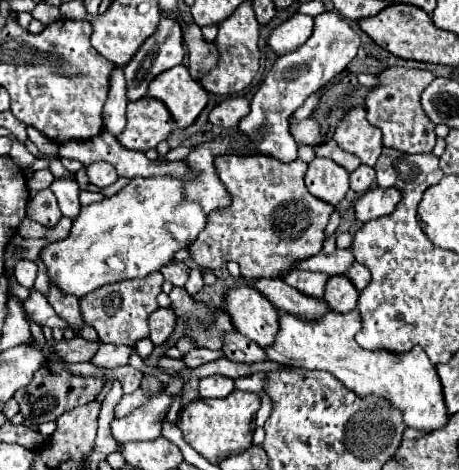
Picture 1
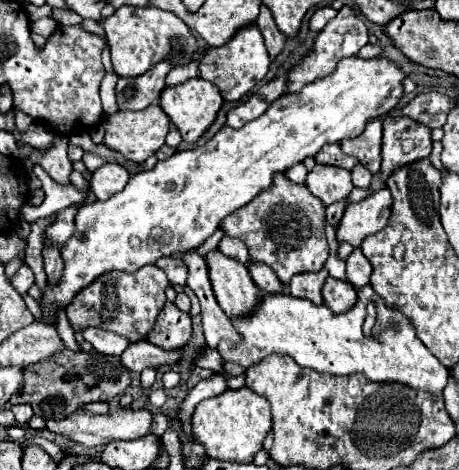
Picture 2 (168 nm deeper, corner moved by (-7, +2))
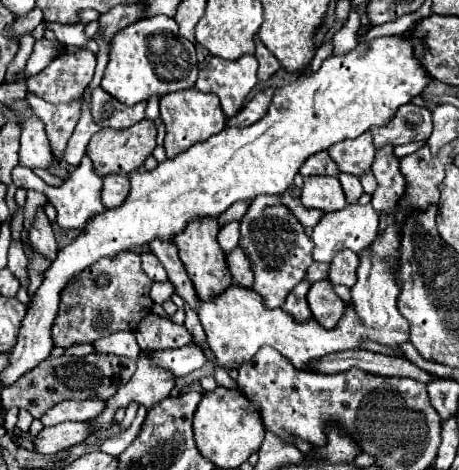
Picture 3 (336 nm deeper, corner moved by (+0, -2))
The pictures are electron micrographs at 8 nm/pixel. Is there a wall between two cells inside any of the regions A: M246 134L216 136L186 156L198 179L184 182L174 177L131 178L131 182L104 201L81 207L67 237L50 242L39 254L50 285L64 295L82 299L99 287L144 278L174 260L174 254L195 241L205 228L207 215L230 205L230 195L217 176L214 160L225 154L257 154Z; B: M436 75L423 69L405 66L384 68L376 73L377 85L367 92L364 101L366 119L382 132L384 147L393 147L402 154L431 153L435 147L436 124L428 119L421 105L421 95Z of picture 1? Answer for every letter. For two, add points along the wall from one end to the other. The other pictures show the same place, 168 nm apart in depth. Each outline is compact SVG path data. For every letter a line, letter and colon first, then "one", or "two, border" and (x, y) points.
A: one
B: one

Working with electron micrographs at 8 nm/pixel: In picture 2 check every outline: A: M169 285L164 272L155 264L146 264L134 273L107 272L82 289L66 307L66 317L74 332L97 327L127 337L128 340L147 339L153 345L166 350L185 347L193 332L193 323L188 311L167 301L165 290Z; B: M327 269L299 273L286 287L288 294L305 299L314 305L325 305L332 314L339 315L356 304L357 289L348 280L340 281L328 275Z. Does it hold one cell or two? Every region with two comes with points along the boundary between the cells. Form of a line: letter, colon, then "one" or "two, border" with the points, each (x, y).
A: two, border (167, 301), (157, 313), (155, 321), (146, 336), (147, 338)
B: two, border (328, 275), (321, 288), (323, 304)

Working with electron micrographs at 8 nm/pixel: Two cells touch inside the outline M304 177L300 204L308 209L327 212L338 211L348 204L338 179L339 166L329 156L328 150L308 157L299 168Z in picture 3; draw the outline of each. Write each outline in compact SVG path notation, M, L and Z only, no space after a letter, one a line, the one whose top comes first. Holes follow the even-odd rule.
M328 150L315 153L312 157L308 157L303 165L299 168L302 177L321 175L321 176L335 176L340 175L339 166L329 156Z
M312 175L304 178L300 204L308 209L338 211L348 204L342 185L335 176Z

